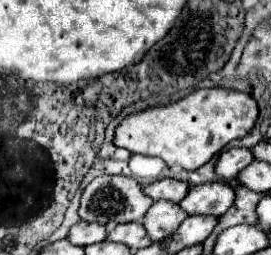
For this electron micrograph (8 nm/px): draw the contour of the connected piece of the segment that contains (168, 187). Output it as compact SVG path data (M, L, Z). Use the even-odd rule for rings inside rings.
M160 179L160 181L154 181L150 185L144 187L144 193L148 197L152 197L154 201L174 201L174 203L180 203L186 193L188 193L188 183L184 181L176 181L176 179Z

